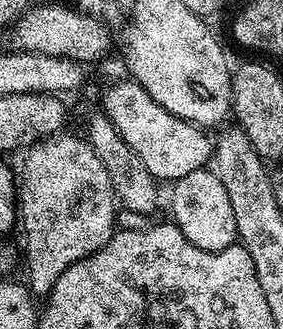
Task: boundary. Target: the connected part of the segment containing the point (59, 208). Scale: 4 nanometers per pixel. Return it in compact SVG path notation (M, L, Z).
M84 138L61 139L34 143L28 148L25 168L19 171L19 223L25 226L25 247L29 250L28 286L34 292L48 293L58 277L80 259L94 255L111 238L115 230L113 205L115 196L103 161Z

